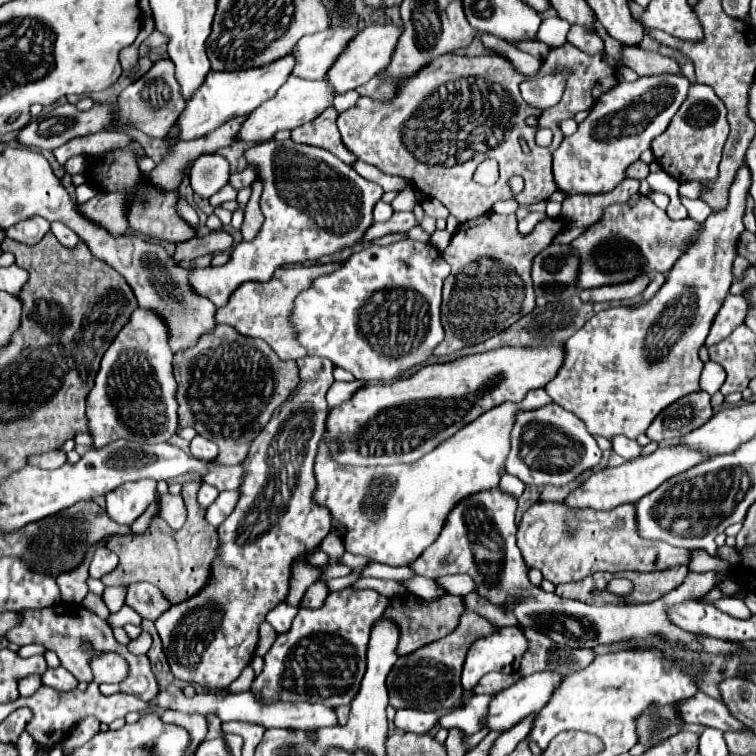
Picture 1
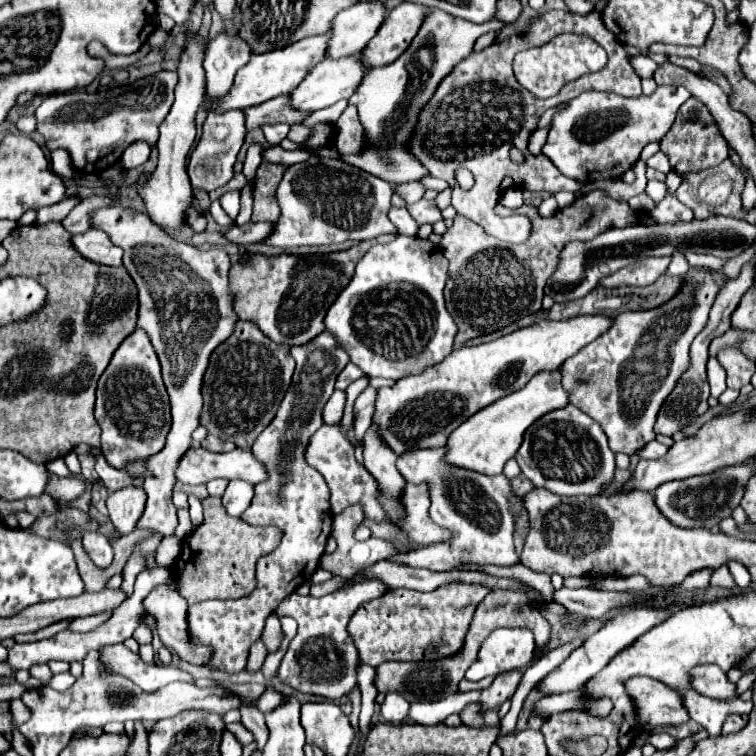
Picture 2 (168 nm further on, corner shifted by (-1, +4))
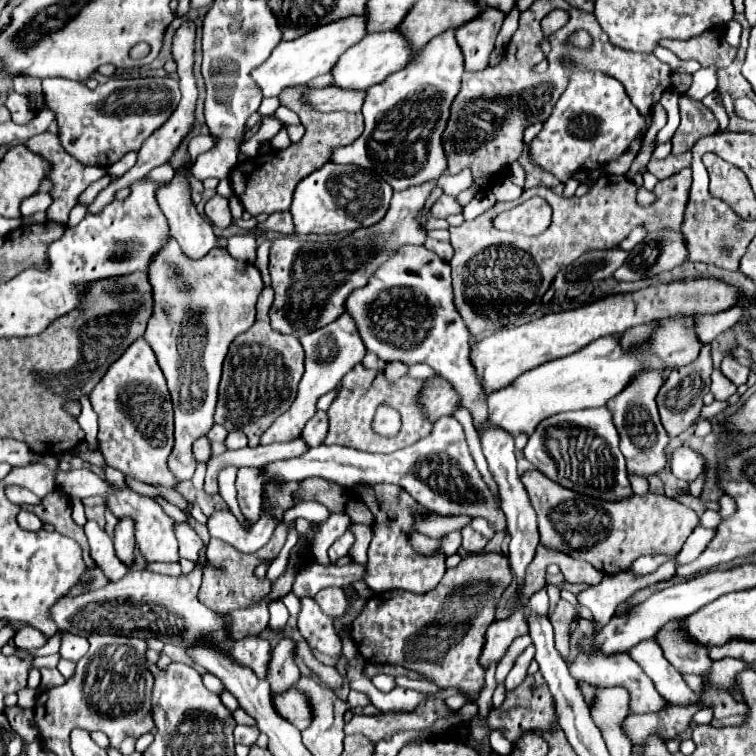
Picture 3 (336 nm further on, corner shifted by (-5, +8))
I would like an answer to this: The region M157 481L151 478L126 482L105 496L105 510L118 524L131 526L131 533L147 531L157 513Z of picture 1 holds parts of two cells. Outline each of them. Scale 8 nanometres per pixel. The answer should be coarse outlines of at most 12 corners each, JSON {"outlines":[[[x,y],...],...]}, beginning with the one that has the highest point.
{"outlines":[[[157,481],[126,482],[105,496],[105,510],[131,526],[157,499]],[[157,501],[144,511],[131,525],[131,533],[147,531],[158,516]]]}

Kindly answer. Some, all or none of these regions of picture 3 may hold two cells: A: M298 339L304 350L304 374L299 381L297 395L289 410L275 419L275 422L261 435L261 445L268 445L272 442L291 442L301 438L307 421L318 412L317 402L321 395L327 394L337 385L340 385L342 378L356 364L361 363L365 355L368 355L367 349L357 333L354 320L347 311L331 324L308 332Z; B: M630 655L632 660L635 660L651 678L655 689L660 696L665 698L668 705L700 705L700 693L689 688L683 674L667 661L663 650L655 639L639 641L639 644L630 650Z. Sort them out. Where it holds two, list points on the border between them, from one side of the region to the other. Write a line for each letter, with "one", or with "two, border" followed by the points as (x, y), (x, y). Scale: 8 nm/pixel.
A: one
B: one

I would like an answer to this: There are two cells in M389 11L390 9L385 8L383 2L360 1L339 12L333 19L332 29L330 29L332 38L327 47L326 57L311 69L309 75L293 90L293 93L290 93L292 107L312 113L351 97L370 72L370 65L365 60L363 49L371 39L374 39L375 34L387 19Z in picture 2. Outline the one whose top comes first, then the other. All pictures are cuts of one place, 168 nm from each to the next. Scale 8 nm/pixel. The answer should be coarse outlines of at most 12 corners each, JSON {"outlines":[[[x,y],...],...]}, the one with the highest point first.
{"outlines":[[[357,2],[333,19],[326,57],[353,56],[374,39],[390,9]],[[363,53],[325,57],[290,93],[312,113],[351,97],[369,72]]]}

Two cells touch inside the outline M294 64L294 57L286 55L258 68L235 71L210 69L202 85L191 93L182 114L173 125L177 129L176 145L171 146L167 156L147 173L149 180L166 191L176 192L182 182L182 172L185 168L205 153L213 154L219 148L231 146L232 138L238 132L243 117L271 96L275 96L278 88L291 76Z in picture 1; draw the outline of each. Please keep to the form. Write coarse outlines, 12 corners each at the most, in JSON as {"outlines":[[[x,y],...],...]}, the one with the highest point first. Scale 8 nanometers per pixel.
{"outlines":[[[294,57],[210,69],[174,123],[177,142],[245,117],[291,76]],[[243,117],[196,140],[177,142],[149,173],[177,191],[193,160],[231,146]]]}

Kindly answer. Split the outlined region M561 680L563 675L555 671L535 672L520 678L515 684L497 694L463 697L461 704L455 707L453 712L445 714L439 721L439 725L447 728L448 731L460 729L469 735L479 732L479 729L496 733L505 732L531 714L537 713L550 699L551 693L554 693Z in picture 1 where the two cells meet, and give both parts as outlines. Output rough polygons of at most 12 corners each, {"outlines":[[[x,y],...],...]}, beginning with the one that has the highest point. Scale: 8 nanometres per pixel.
{"outlines":[[[535,672],[491,695],[480,729],[502,733],[537,713],[563,675]],[[491,695],[463,697],[439,721],[443,728],[479,732]]]}

